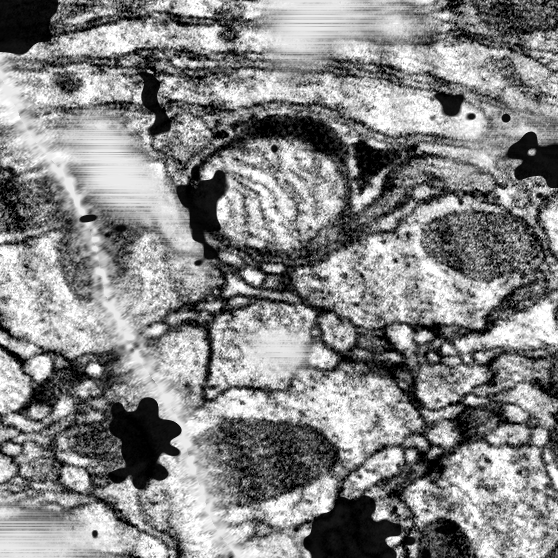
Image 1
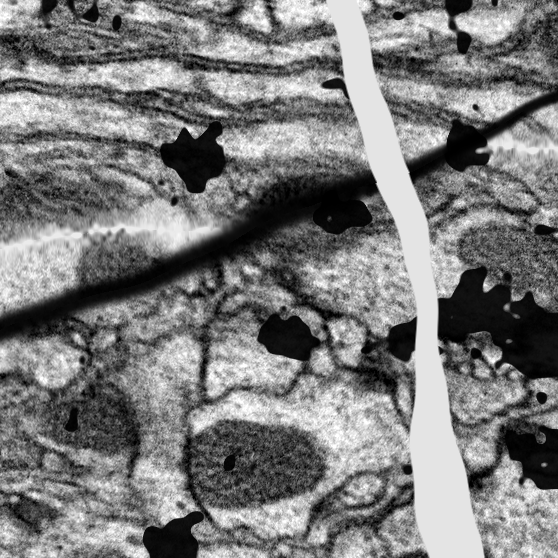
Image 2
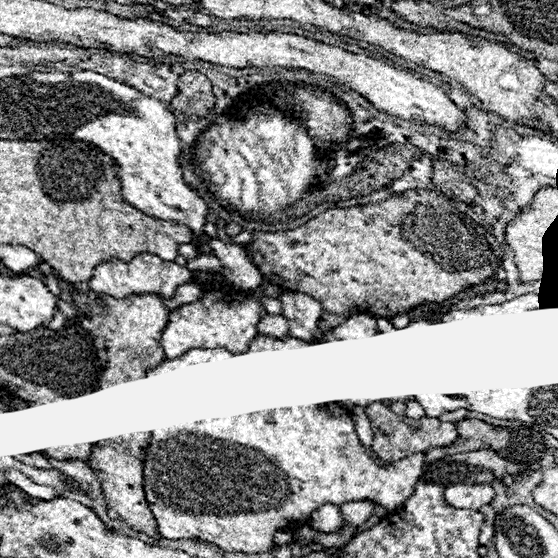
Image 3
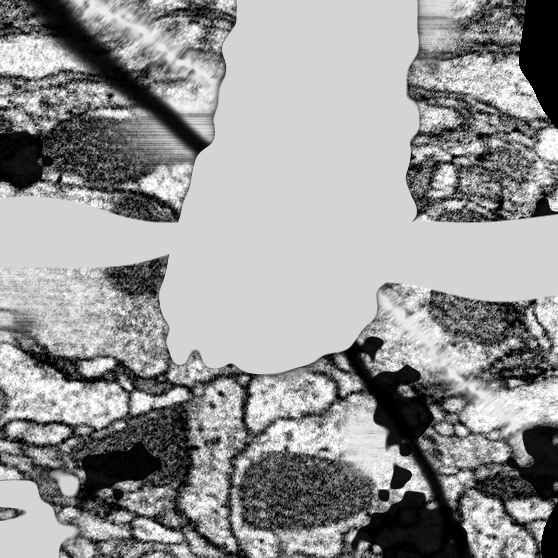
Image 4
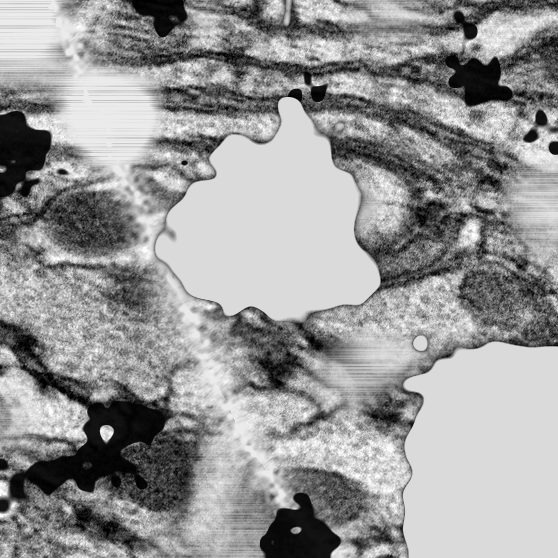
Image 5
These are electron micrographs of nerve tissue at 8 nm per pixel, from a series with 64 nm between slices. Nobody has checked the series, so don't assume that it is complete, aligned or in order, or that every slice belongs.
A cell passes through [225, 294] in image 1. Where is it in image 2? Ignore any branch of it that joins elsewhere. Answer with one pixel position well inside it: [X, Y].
[58, 212]

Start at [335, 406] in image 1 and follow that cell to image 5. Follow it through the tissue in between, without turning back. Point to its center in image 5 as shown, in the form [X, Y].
[349, 476]

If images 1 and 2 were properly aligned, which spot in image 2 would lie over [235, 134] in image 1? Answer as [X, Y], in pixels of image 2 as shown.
[257, 197]

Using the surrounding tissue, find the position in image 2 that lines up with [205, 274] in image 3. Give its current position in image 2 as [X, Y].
[233, 303]

